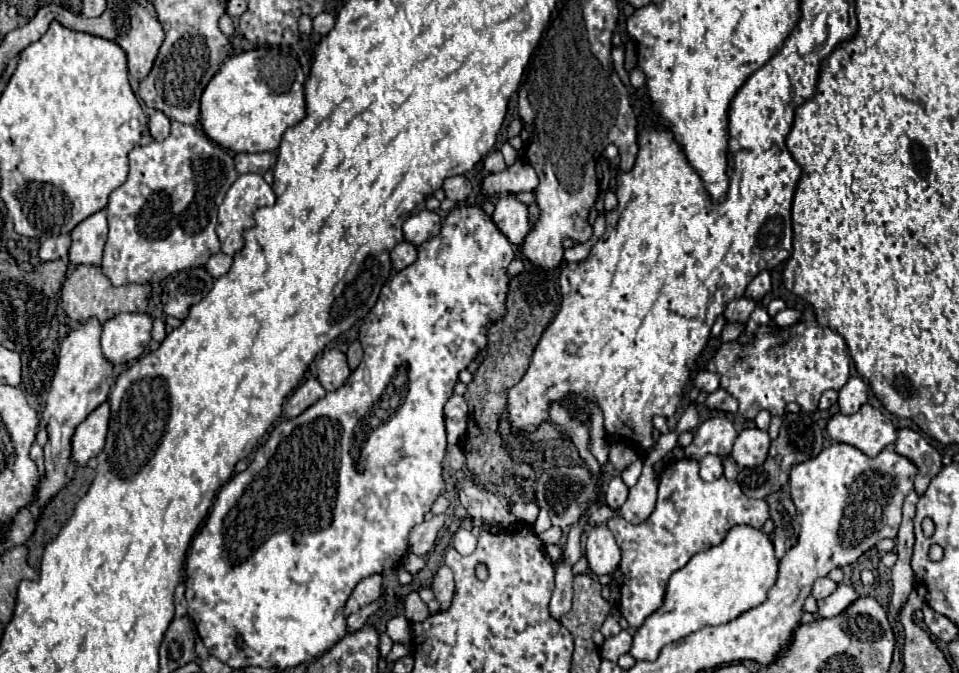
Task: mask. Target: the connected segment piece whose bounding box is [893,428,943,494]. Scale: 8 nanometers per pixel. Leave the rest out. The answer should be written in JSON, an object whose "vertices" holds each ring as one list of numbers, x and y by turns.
{"vertices":[[899,430,899,438,893,446,895,452,905,456,917,466,917,476,915,476,915,492,923,494,929,486,929,482,941,472,941,454,917,432,913,430]]}

